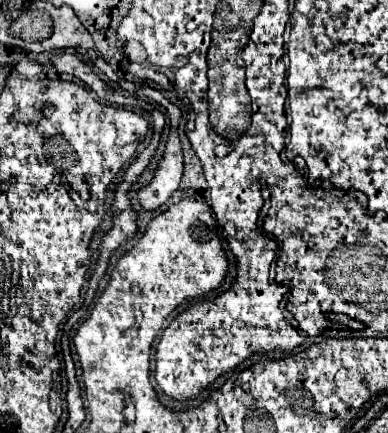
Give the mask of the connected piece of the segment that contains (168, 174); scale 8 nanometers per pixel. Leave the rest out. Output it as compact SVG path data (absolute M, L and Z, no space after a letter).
M178 135L170 137L168 149L162 157L162 163L156 171L156 177L150 185L146 185L142 191L138 191L138 199L146 211L154 211L162 207L170 195L178 189L184 175L184 157L182 157L182 145Z

